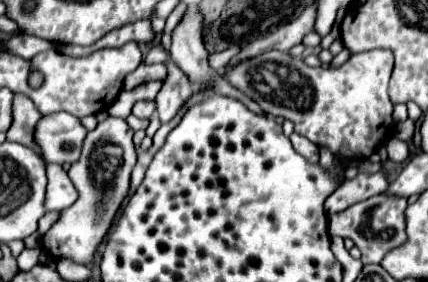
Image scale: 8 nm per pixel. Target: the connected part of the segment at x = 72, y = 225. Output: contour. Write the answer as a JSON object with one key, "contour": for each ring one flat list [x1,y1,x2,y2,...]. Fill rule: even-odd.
{"contour":[[108,116,92,132,86,134,82,156,68,170,68,176,80,196,70,208,60,212,60,218,42,236,42,248,52,258,64,258,64,260,72,260,76,264,88,264,88,266,94,262,94,256,102,240,106,238,112,226,112,220,118,216,120,206,124,204,130,192,130,174,138,158,132,136,134,136,134,130,126,124,126,120,112,118,112,116],[92,164,100,164,100,166,94,166,94,174,92,174]]}

